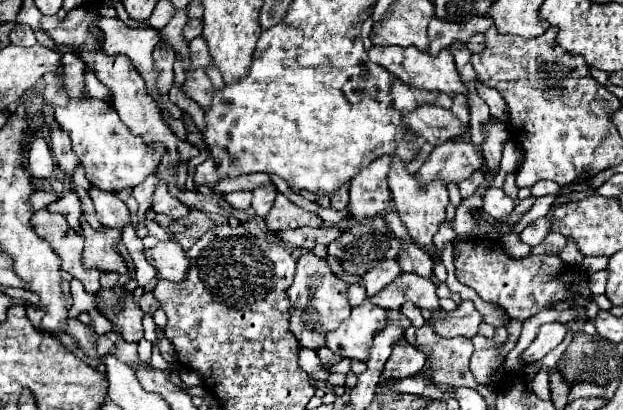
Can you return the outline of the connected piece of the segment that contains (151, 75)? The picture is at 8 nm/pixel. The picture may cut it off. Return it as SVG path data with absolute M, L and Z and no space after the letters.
M102 17L98 21L98 27L104 31L104 37L106 37L104 51L128 55L130 61L134 63L134 67L140 71L142 79L146 81L146 91L156 101L162 117L172 119L170 111L160 105L160 97L162 97L158 91L160 71L154 69L154 59L152 59L152 49L162 39L160 33L154 29L132 29L132 27L124 25L118 17L114 17L114 19Z

